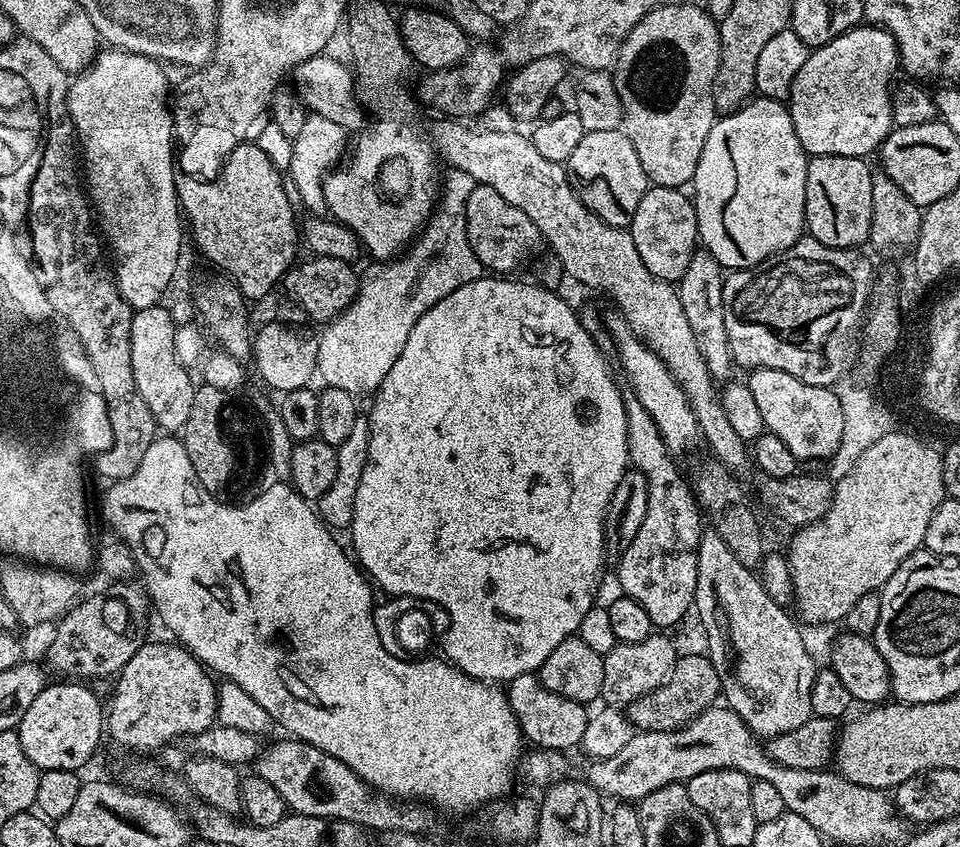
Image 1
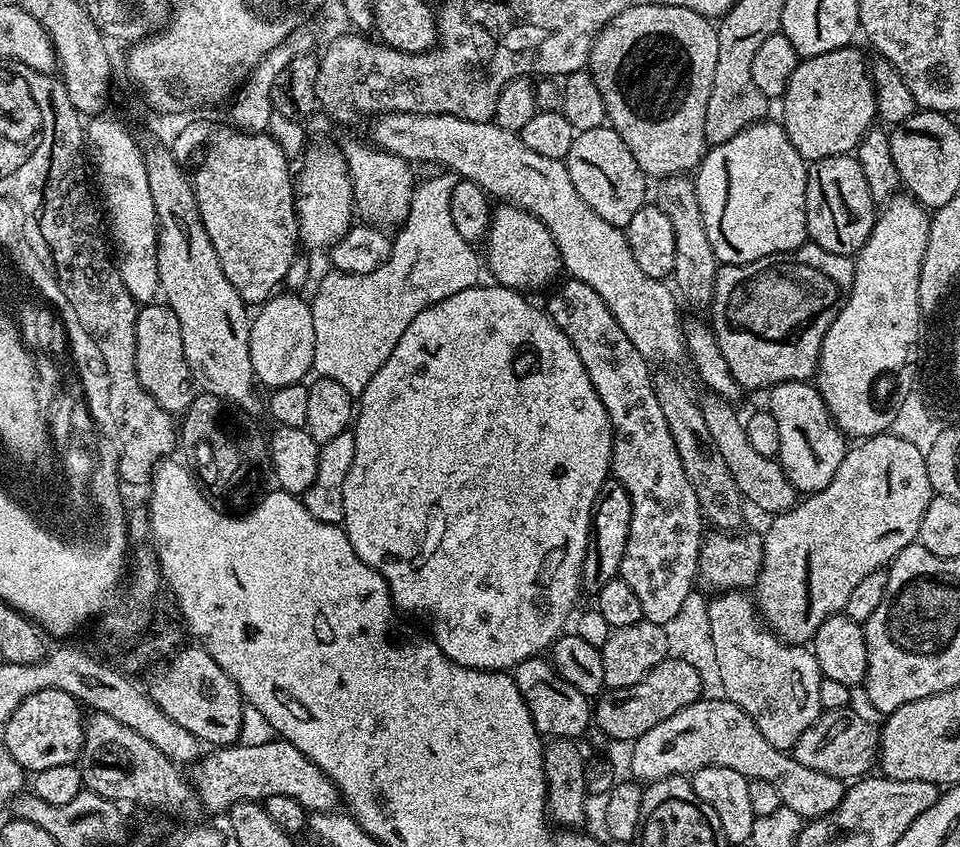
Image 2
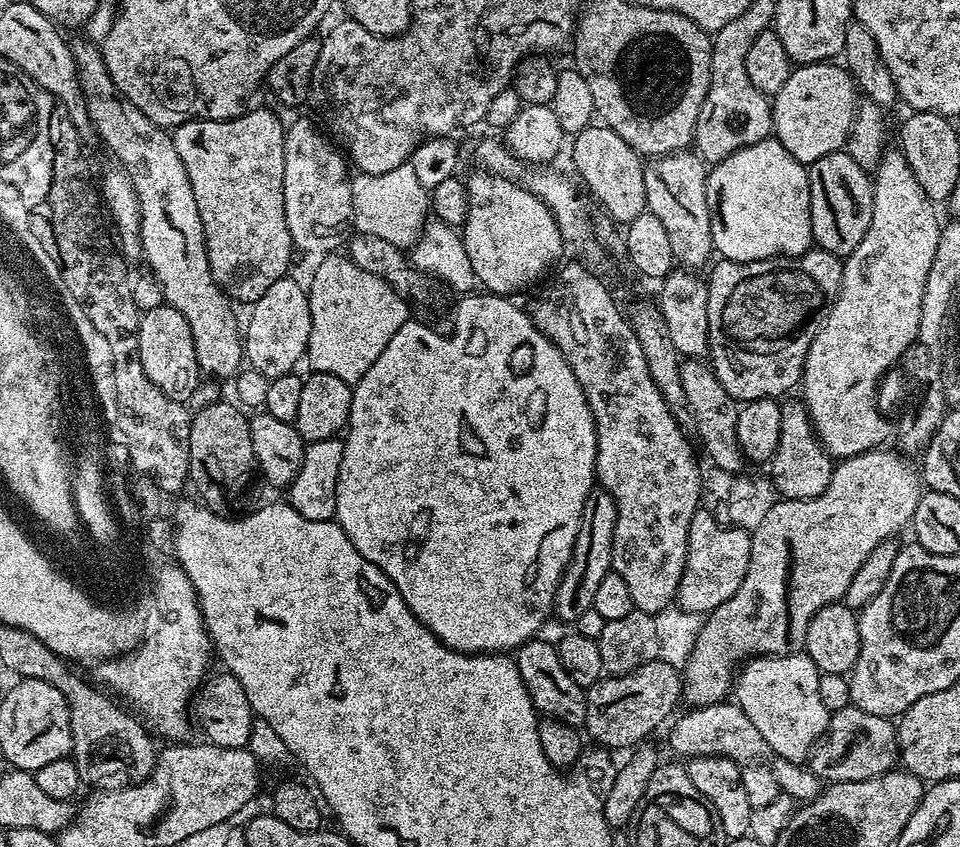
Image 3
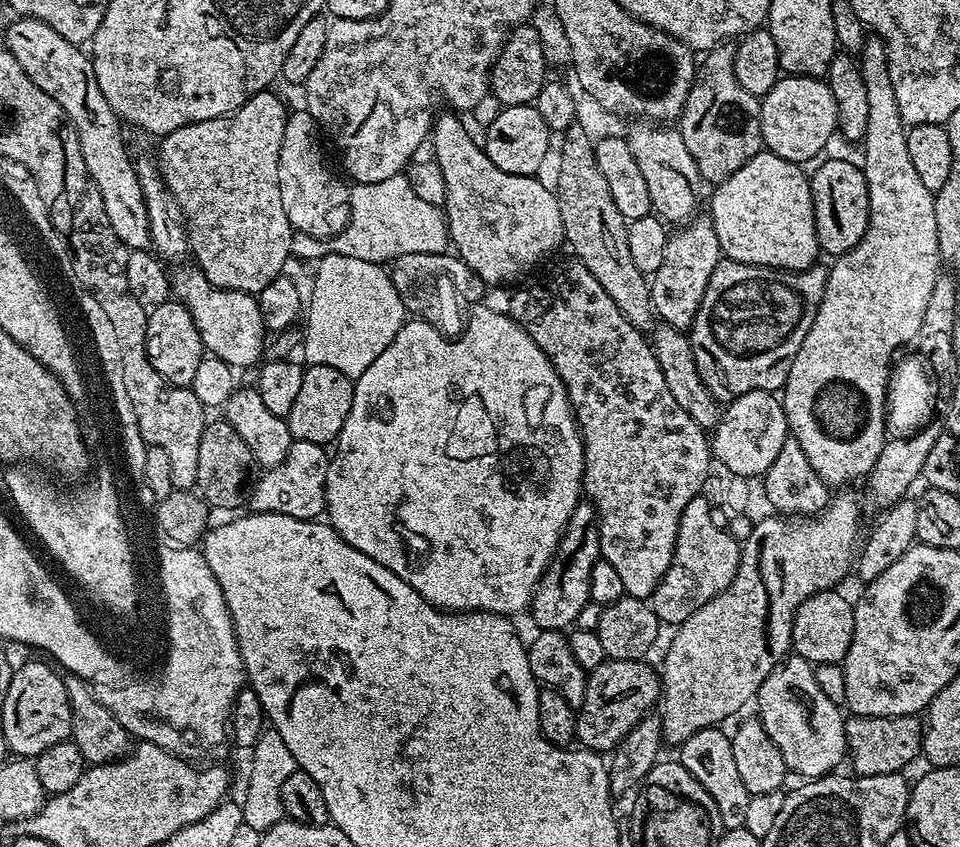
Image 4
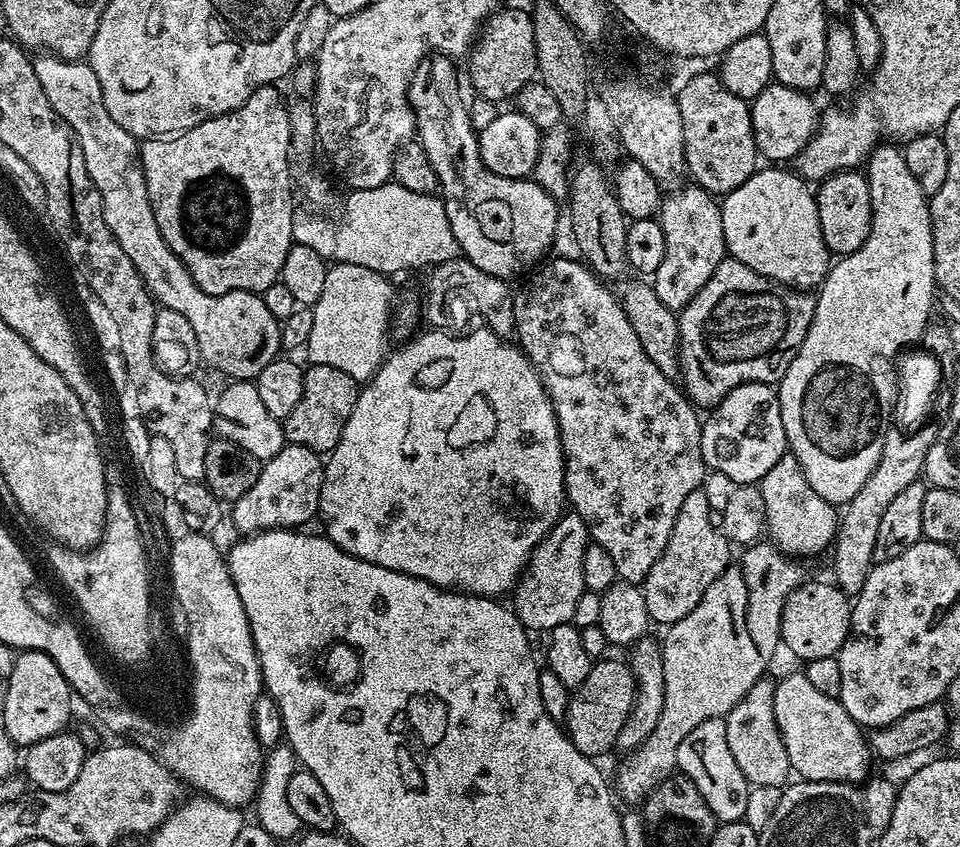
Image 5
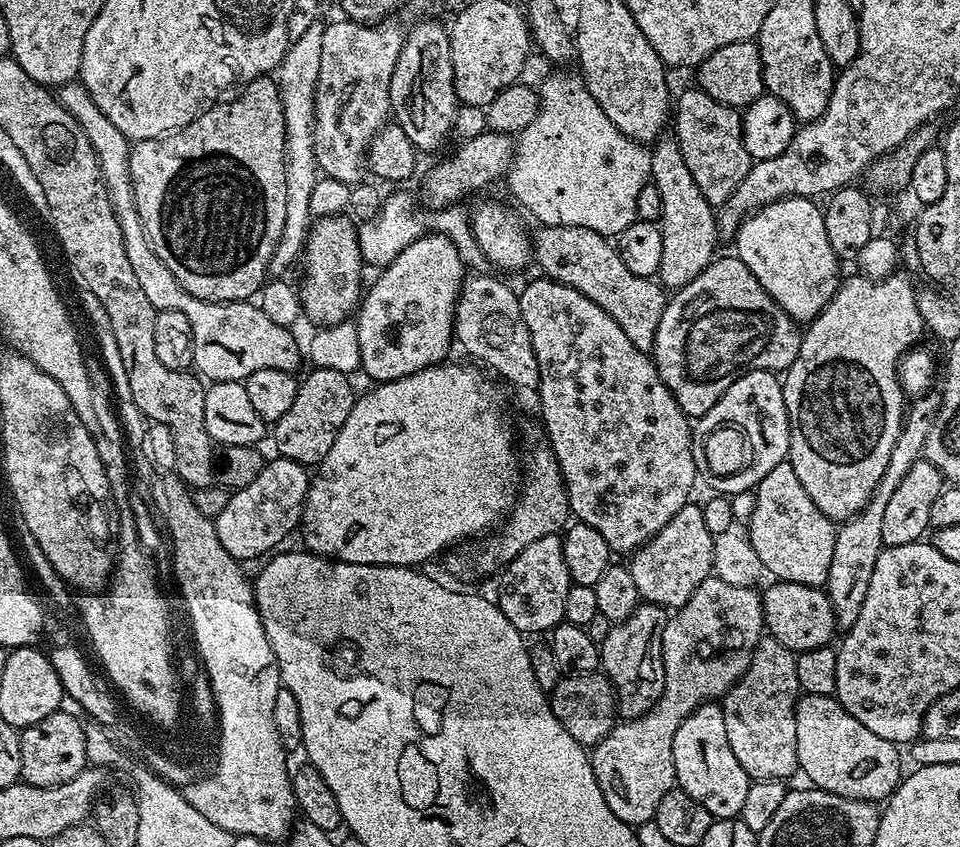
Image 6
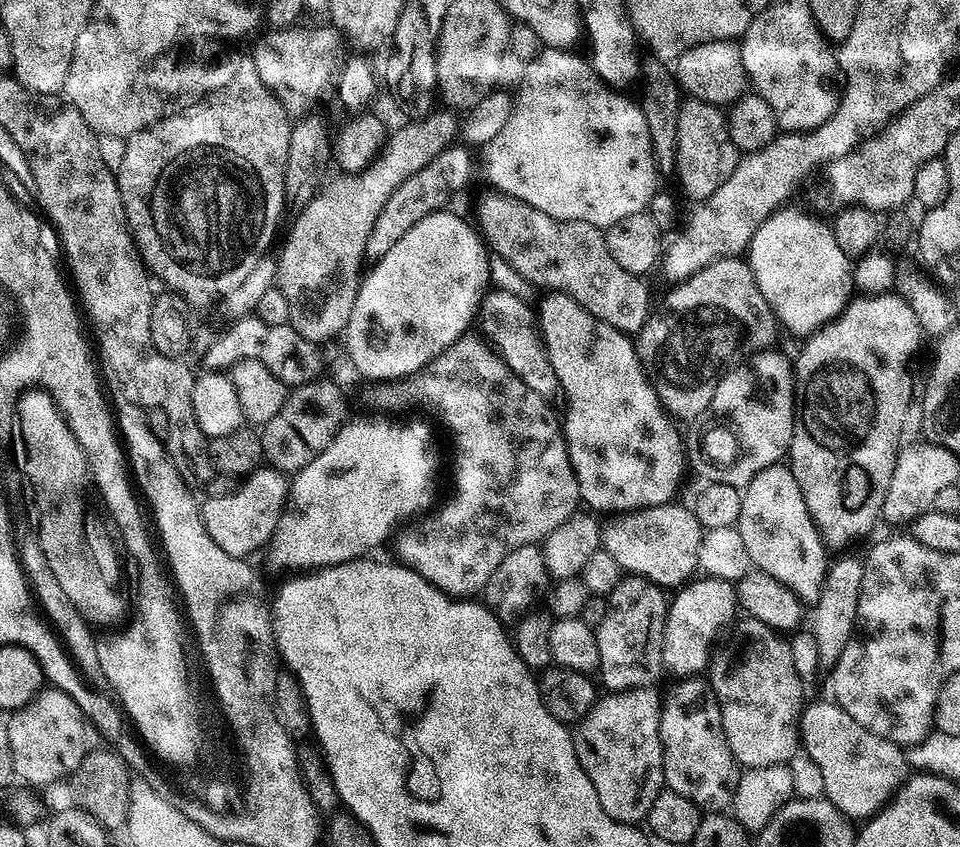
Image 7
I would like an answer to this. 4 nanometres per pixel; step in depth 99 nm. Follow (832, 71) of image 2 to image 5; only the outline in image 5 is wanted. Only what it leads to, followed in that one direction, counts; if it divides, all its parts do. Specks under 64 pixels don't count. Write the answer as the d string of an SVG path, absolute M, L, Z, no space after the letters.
M770 83L750 102L752 109L752 129L754 130L754 142L756 143L757 153L764 156L768 162L792 162L795 161L796 155L802 151L810 142L810 138L815 134L818 127L818 108L811 100L808 92L800 92L796 88L791 88L785 84Z

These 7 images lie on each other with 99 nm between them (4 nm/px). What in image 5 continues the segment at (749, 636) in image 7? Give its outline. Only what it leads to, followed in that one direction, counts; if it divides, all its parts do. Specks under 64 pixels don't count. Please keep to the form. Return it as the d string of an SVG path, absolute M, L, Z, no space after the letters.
M771 678L754 682L742 702L738 702L738 706L731 708L728 715L723 717L726 722L726 742L730 742L730 754L734 754L734 762L738 762L742 774L752 786L784 786L793 775L792 763L786 754L786 746L782 742L782 734L774 716L776 685L777 681Z

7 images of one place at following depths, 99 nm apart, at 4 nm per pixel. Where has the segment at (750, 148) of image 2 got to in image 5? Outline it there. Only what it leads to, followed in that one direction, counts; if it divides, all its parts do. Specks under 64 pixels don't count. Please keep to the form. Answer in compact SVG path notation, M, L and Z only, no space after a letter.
M764 166L754 173L742 186L727 193L720 204L722 230L727 255L733 260L750 266L758 274L779 284L797 290L819 289L830 267L830 253L822 238L822 226L818 222L818 206L813 189L795 171L784 166Z

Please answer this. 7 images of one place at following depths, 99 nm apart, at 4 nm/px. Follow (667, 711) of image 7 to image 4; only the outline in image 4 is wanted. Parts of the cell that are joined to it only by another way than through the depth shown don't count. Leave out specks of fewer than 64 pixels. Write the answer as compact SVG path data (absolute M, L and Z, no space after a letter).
M723 727L703 728L698 734L691 736L678 748L678 759L686 770L702 787L710 798L714 798L714 806L718 806L718 814L722 818L725 829L743 828L746 822L746 806L750 806L750 796L742 778L738 774L738 766L734 763L731 735Z

